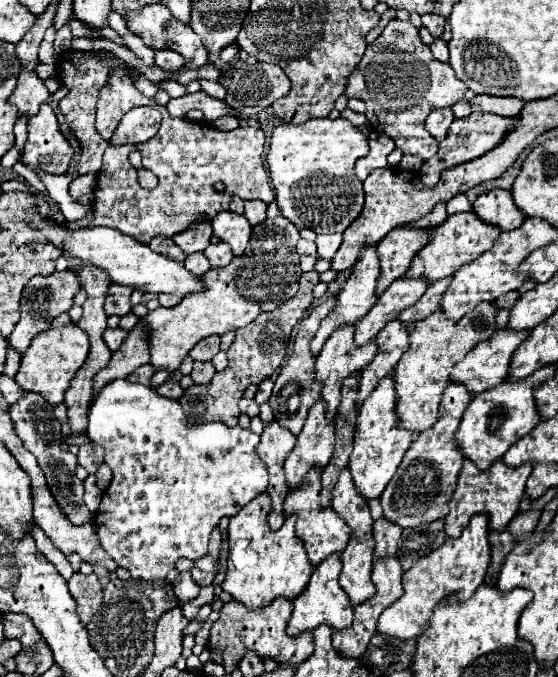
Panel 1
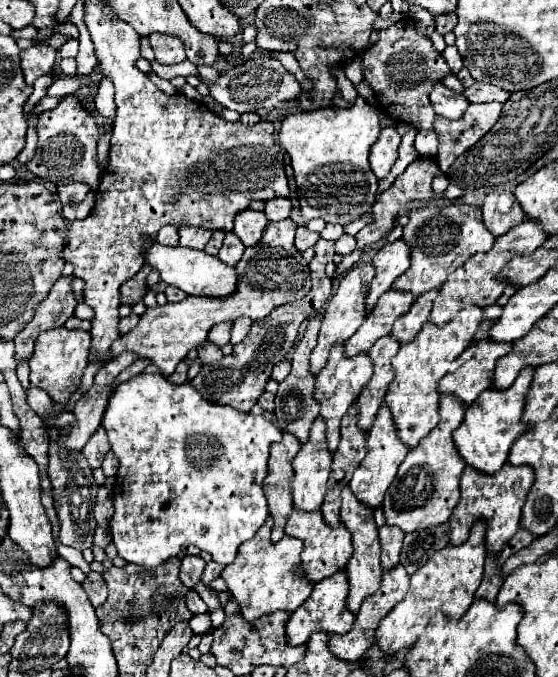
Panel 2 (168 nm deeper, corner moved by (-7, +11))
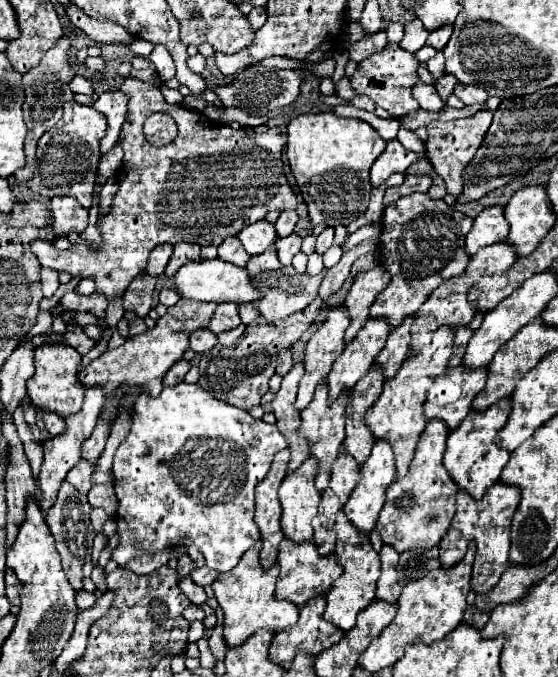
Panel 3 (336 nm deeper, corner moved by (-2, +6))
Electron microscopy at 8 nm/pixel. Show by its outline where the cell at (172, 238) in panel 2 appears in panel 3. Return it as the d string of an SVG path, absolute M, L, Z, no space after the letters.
M157 245L149 255L149 263L147 263L145 271L151 273L153 277L163 275L163 271L171 259L171 253L173 253L173 245Z

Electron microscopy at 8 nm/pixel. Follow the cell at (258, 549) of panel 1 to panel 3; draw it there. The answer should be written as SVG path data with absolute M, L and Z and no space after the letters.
M259 545L251 547L247 553L243 553L241 561L235 565L235 569L227 573L219 573L215 583L211 585L215 591L215 597L219 601L219 607L223 609L223 637L229 647L241 645L249 635L253 635L259 629L271 629L275 633L289 629L297 623L299 607L291 605L291 601L275 599L275 583L279 577L279 563L275 563L271 569L263 569L259 563Z

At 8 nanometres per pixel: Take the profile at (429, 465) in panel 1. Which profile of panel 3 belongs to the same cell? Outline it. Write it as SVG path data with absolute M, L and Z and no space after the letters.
M429 421L419 439L415 457L403 479L397 479L387 489L387 501L377 519L377 531L383 543L393 545L399 553L413 547L433 547L441 541L455 515L457 485L443 465L445 439L449 435L443 421Z

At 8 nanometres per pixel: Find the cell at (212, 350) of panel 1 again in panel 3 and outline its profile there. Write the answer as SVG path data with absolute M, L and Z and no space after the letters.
M221 303L215 311L215 317L209 323L209 329L219 335L223 331L235 329L239 325L239 313L237 313L237 305L235 303Z

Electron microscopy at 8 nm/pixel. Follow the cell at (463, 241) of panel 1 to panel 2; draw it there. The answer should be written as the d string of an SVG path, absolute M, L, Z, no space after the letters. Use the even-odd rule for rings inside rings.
M428 204L408 212L408 224L404 226L402 240L410 246L410 268L400 278L396 278L392 288L400 292L412 292L412 296L418 298L428 290L438 290L448 274L460 268L470 256L488 252L496 238L484 228L480 208L468 204L430 208ZM450 212L454 212L454 218Z

